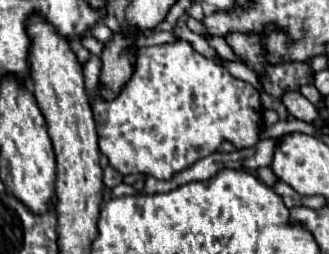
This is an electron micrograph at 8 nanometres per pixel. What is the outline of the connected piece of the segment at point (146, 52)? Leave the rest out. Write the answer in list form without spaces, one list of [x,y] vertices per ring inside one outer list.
[[[178,40],[174,44],[162,44],[162,46],[148,46],[148,48],[138,48],[134,50],[134,72],[132,72],[132,78],[124,84],[122,92],[112,98],[112,100],[104,100],[100,96],[100,88],[94,90],[92,98],[90,98],[90,106],[92,106],[92,112],[94,112],[94,120],[96,120],[96,130],[98,130],[98,136],[100,136],[100,152],[110,160],[110,166],[114,170],[118,170],[120,174],[146,174],[146,176],[154,176],[158,180],[170,180],[176,172],[192,166],[196,160],[204,158],[204,156],[210,156],[212,152],[218,150],[218,146],[228,140],[232,142],[238,150],[240,148],[252,148],[256,142],[258,142],[258,134],[260,134],[260,122],[262,122],[262,102],[260,102],[260,92],[244,82],[244,80],[238,80],[234,76],[228,74],[228,70],[224,70],[220,64],[216,64],[214,60],[198,54],[192,44],[184,42],[184,40]]]

